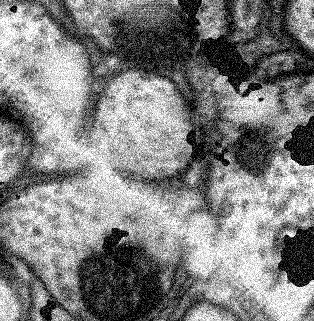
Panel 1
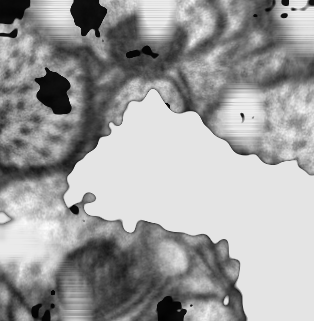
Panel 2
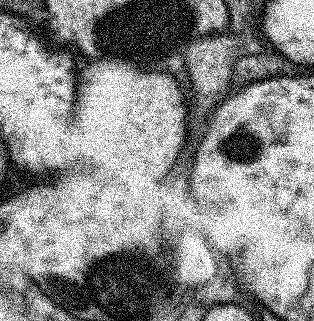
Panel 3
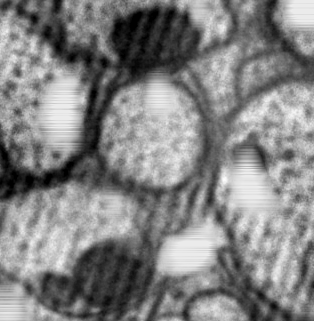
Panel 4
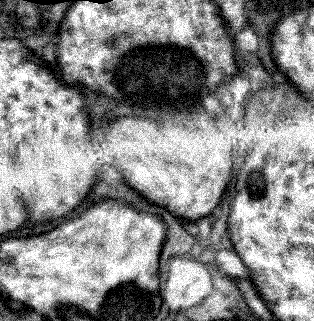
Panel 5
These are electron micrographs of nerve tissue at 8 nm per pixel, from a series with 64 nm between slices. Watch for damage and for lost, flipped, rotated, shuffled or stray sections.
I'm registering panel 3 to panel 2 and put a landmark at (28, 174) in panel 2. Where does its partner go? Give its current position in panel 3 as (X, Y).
(42, 177)

